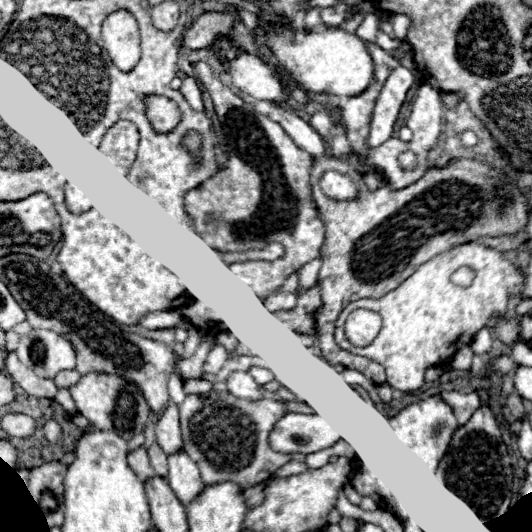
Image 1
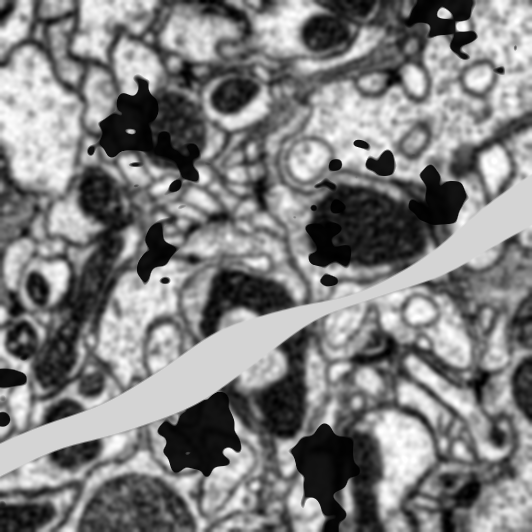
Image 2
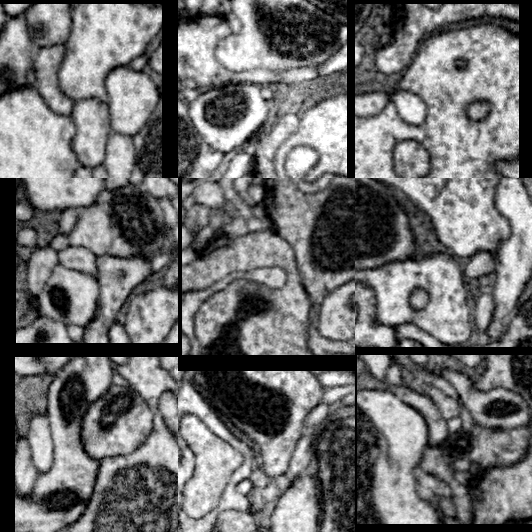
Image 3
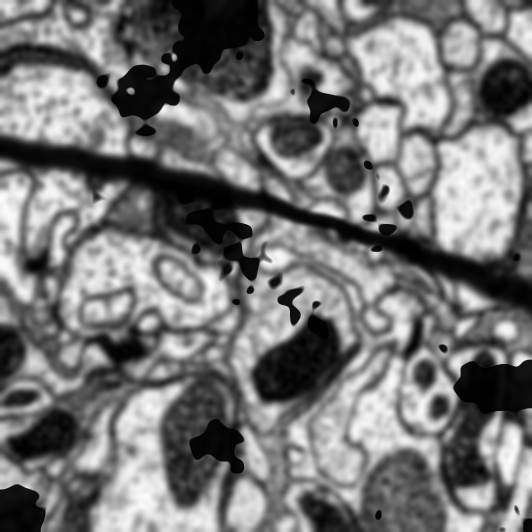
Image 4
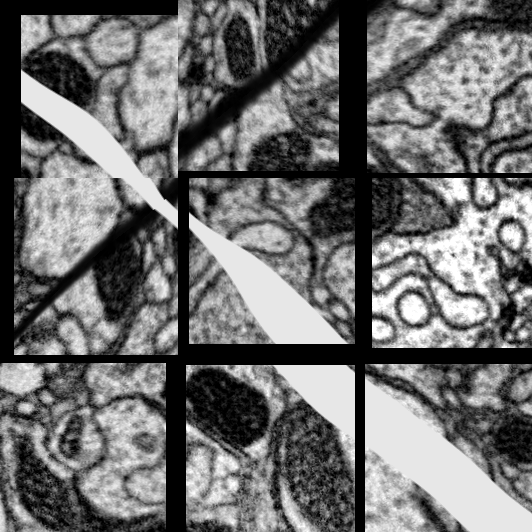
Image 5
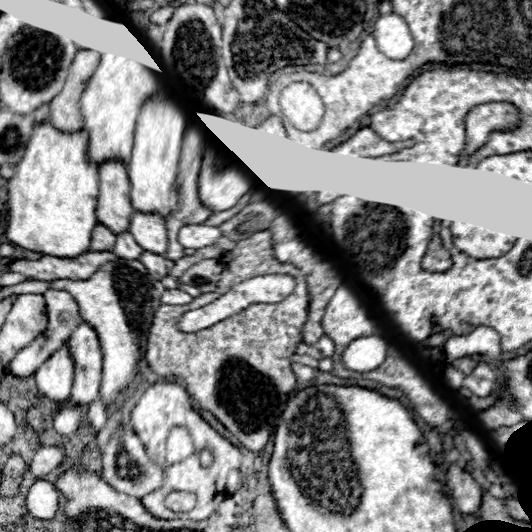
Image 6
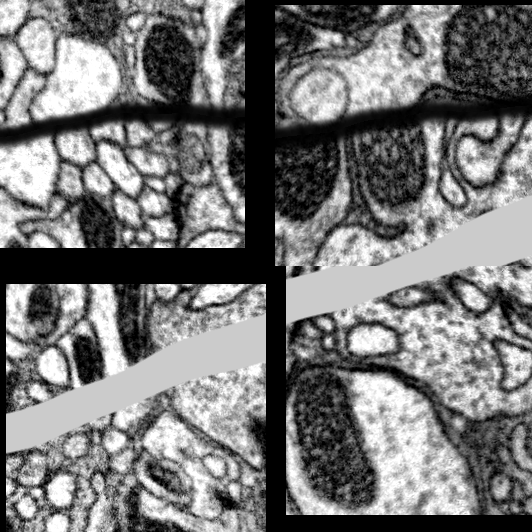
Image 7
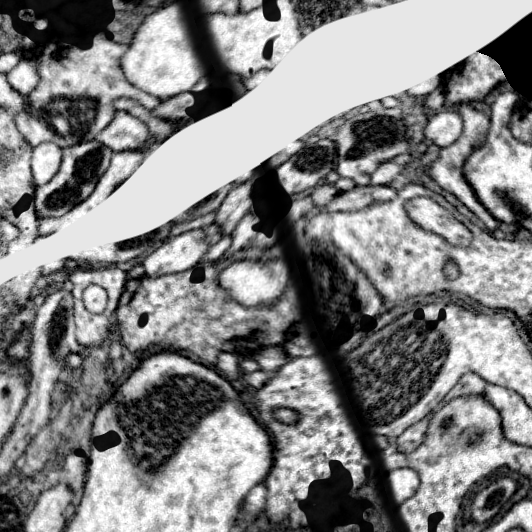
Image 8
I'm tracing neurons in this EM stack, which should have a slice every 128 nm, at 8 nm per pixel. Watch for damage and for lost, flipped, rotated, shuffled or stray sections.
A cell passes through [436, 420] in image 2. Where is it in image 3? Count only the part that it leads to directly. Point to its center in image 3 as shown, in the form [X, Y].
[436, 426]

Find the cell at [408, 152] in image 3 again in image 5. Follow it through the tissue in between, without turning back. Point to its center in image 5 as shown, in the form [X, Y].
[531, 105]

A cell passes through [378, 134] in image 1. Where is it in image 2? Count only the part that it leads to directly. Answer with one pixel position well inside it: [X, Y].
[492, 441]

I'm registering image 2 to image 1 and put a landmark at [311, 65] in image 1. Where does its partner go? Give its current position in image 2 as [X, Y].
[381, 442]

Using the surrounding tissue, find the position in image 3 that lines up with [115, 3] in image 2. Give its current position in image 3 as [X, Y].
[106, 20]

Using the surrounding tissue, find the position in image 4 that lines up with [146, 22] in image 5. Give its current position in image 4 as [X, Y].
[433, 42]

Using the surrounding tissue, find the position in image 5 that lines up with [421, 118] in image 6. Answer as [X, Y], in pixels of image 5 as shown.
[451, 91]

